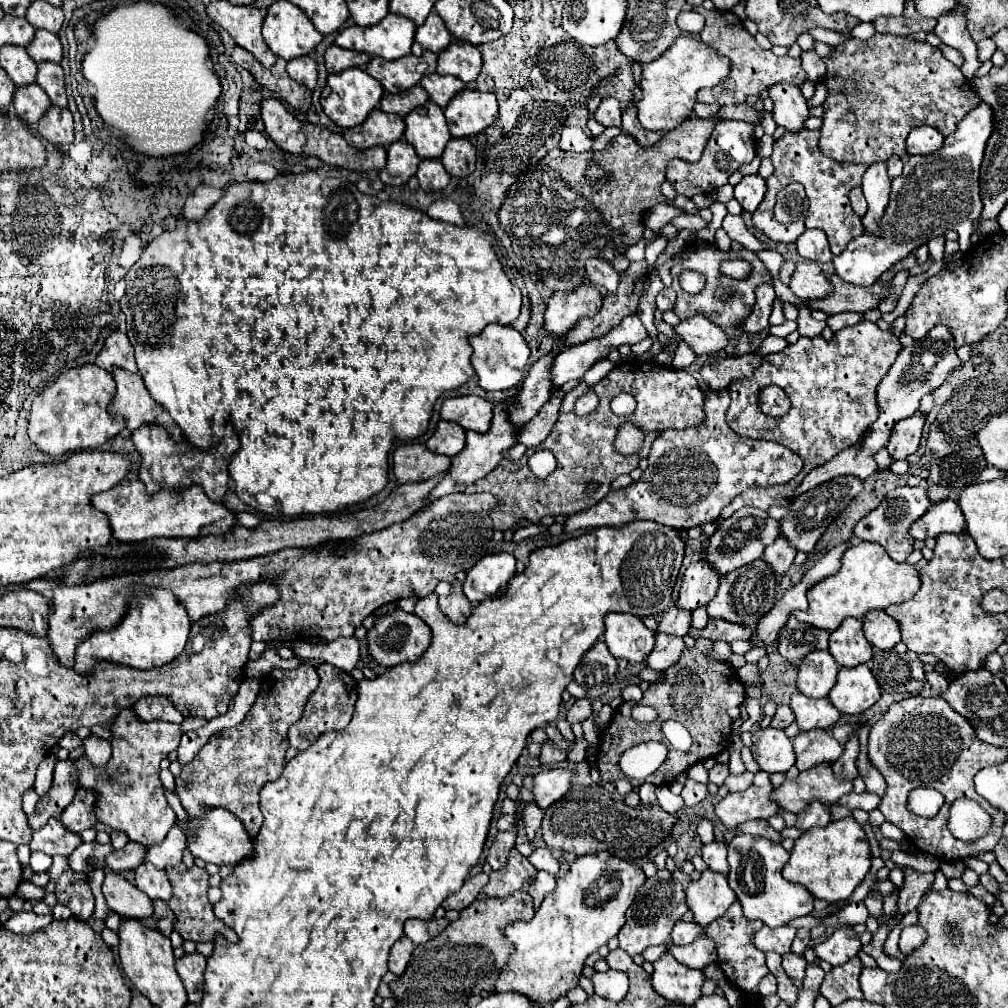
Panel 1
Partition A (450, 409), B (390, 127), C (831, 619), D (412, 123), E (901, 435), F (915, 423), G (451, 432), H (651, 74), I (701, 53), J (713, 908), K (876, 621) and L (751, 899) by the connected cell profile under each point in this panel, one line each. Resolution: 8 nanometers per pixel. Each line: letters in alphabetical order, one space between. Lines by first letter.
A
B
C
D
E F
G
H I
J
K
L

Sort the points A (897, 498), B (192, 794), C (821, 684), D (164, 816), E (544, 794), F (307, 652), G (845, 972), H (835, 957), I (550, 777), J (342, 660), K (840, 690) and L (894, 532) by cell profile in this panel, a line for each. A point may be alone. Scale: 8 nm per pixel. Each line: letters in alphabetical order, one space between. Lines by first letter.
A L
B
C
D
E I
F J
G
H
K

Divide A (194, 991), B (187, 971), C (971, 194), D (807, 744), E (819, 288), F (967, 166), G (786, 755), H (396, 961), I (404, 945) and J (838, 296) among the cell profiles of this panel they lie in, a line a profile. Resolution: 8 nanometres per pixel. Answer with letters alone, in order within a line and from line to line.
A B
C F
D
E
G
H I
J

